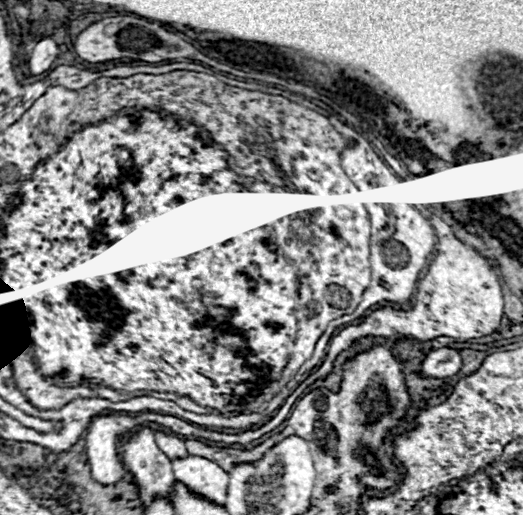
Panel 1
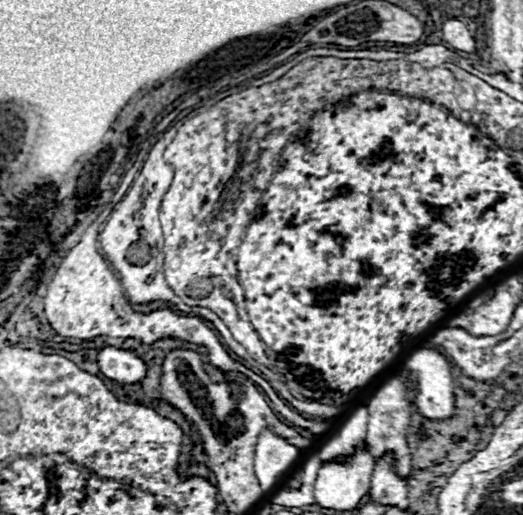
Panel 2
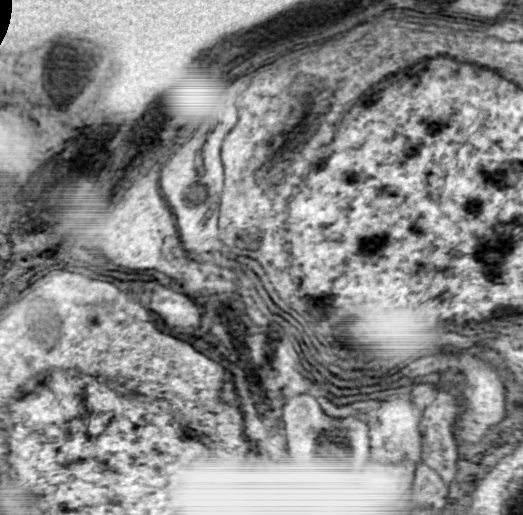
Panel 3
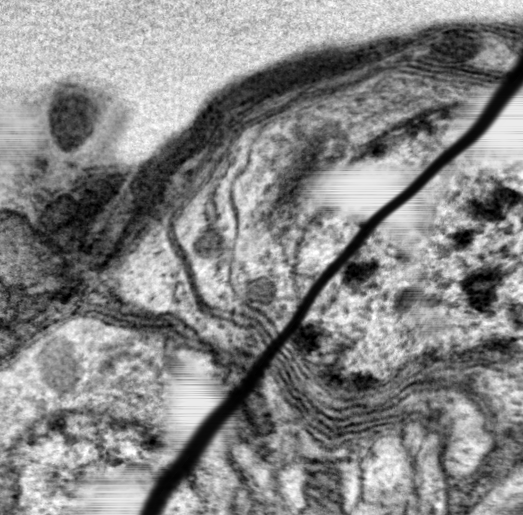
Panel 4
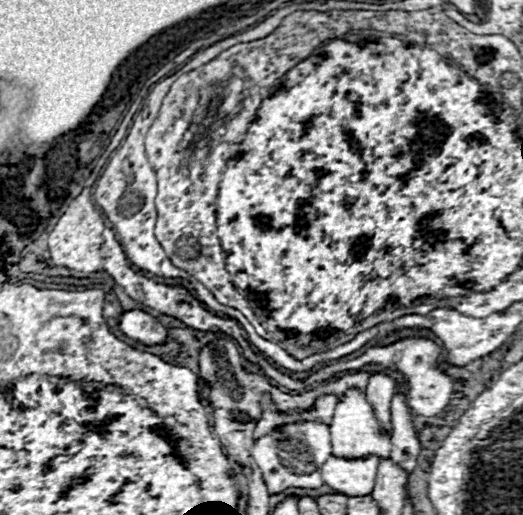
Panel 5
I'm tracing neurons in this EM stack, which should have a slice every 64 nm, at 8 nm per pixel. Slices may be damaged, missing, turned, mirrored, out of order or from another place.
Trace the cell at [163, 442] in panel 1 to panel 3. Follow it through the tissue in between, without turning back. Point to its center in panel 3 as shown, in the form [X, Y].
[423, 394]

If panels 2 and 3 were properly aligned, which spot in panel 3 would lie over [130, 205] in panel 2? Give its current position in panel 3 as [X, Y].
[193, 142]

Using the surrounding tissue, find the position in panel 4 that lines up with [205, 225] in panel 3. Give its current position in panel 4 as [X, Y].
[218, 270]

